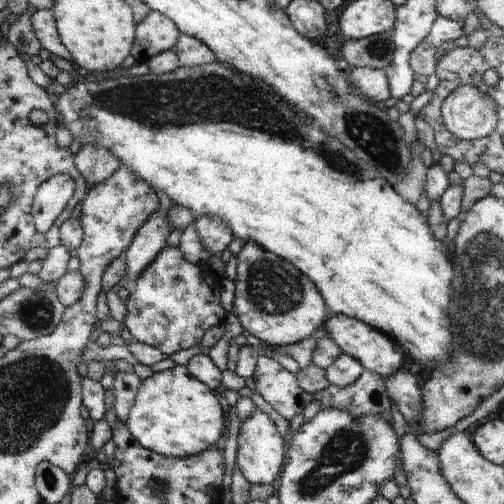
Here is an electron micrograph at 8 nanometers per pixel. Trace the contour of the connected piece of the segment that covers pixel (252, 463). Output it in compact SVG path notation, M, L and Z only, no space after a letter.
M257 409L253 414L249 414L247 420L241 420L236 437L234 465L250 485L273 485L284 465L285 447L286 441L277 433L273 421Z

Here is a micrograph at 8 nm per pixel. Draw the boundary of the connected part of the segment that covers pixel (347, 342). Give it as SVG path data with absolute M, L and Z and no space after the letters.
M329 312L321 326L329 334L329 338L335 342L335 346L341 350L341 353L352 356L364 370L374 372L384 377L385 380L387 376L391 376L395 370L398 370L405 360L406 356L397 342L393 342L389 336L381 334L379 330L375 330L375 328L371 328L359 320Z

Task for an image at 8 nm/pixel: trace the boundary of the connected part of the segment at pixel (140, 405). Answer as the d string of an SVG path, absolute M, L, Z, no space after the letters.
M175 365L163 372L152 373L142 380L135 406L126 422L139 444L171 458L199 456L211 448L223 432L223 408L217 396L193 376L187 365Z

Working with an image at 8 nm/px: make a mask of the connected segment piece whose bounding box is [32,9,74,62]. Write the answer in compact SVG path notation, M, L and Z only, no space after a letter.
M54 9L36 11L32 15L32 23L42 48L63 60L74 62L73 55L69 52L66 44L63 44L62 36L59 34Z

